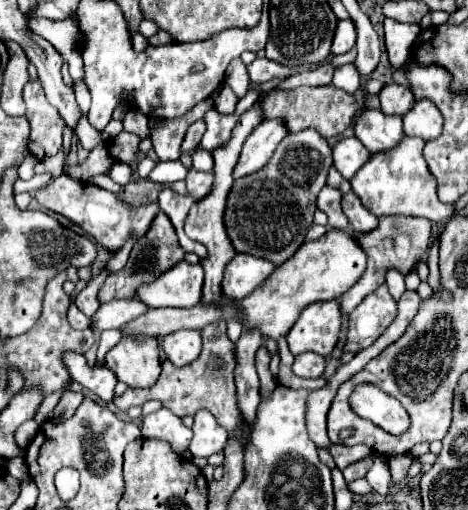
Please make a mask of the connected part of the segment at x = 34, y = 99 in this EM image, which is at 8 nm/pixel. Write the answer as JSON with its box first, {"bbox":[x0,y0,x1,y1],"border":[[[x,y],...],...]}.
{"bbox":[24,81,64,157],"border":[[[28,81],[24,85],[26,119],[30,121],[30,151],[38,157],[52,157],[62,147],[64,121],[60,113],[46,101],[40,81]]]}

